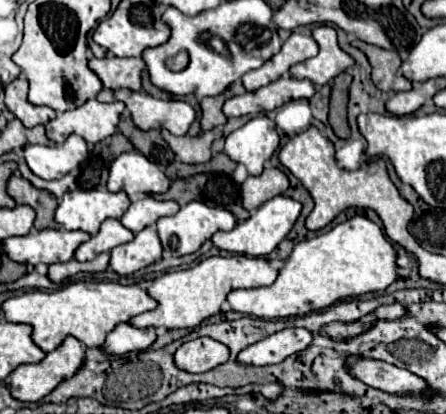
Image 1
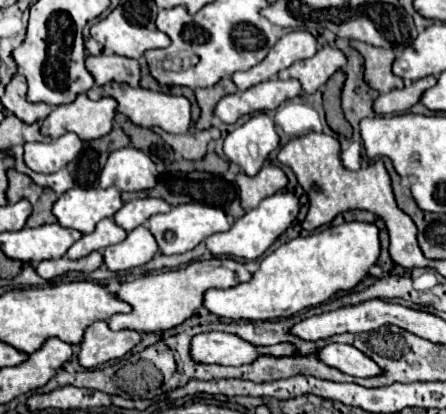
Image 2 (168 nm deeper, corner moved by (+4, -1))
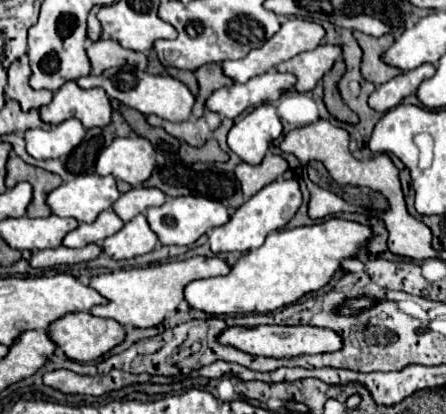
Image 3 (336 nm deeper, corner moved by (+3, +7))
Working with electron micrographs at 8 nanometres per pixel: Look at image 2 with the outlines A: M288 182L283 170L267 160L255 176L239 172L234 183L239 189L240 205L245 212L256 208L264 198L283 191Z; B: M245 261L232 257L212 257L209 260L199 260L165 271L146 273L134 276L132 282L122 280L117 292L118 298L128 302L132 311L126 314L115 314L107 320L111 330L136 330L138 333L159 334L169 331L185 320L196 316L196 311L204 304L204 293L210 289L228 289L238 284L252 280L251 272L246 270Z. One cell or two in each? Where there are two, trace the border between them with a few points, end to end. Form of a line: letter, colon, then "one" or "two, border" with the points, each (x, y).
A: one
B: one

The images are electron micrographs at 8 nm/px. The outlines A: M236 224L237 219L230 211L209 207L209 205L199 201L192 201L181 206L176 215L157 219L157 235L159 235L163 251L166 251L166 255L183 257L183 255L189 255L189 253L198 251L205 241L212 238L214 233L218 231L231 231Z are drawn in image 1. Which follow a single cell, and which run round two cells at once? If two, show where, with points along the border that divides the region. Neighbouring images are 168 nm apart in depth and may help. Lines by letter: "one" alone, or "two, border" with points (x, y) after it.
A: one

